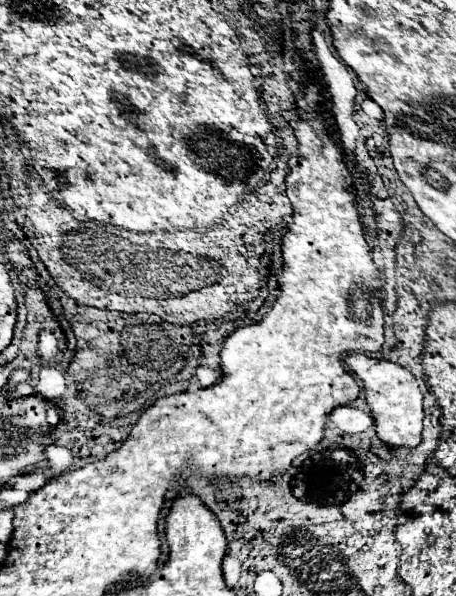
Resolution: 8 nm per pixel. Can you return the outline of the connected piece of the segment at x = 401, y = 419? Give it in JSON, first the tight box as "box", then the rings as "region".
{"box":[346,354,424,448],"region":[[[350,354],[346,362],[350,370],[358,374],[360,380],[364,382],[366,402],[372,412],[372,418],[376,420],[378,438],[390,446],[404,446],[404,448],[418,446],[424,412],[422,412],[422,392],[412,372],[408,372],[396,362],[376,360],[364,354]]]}

